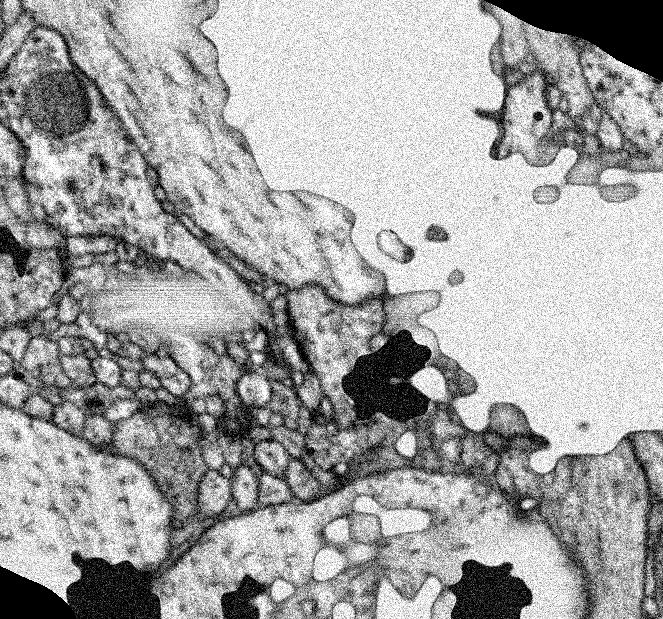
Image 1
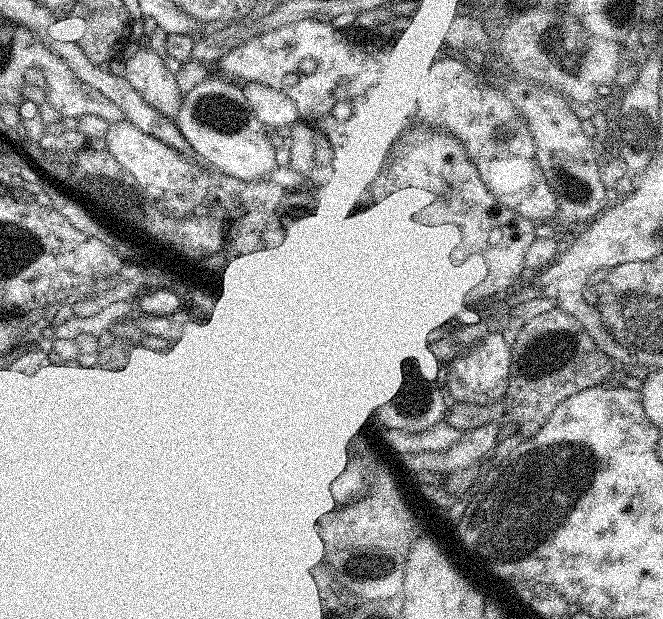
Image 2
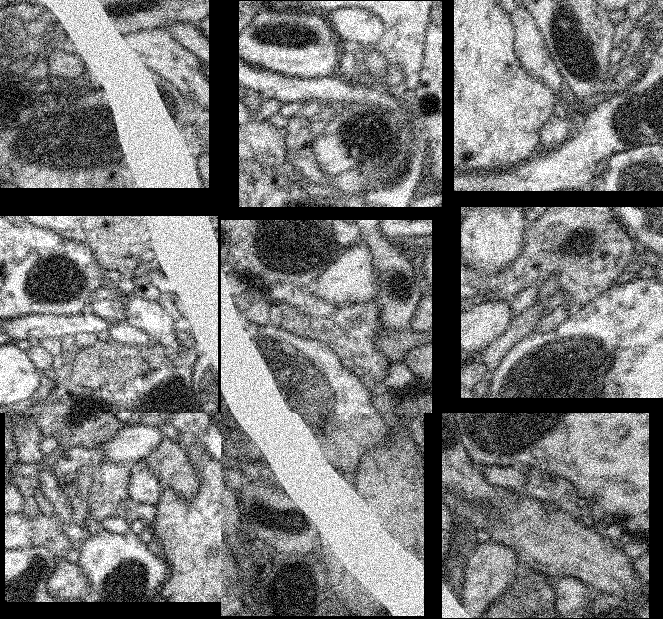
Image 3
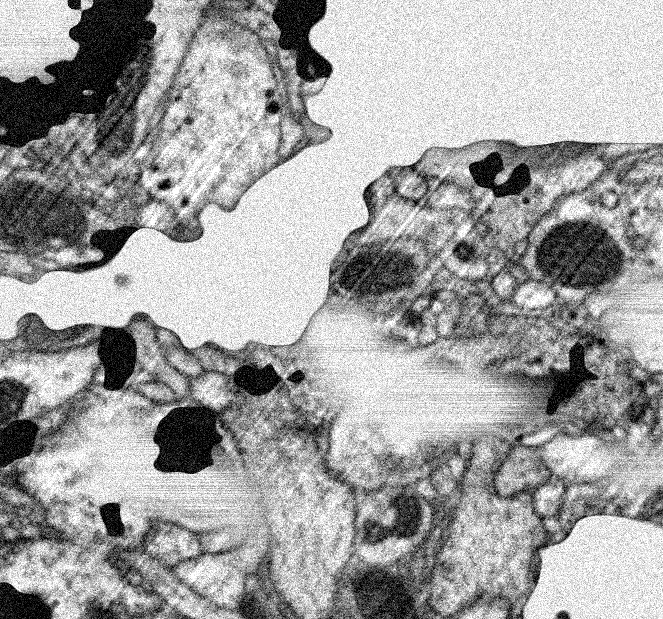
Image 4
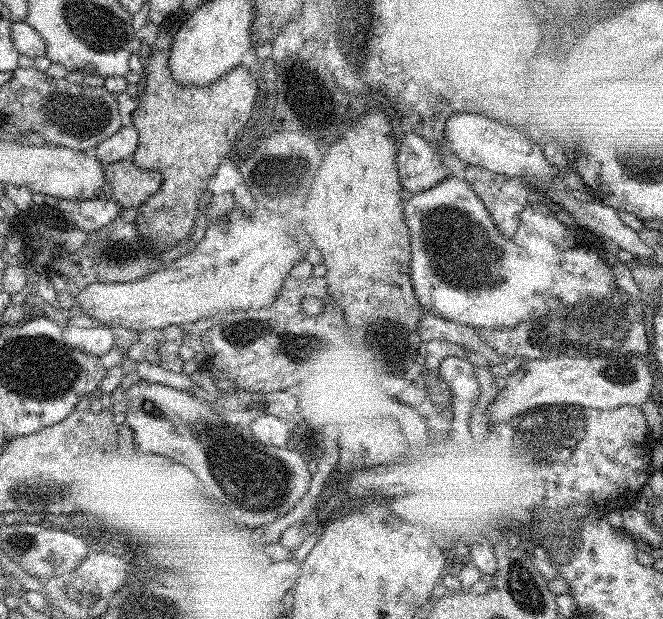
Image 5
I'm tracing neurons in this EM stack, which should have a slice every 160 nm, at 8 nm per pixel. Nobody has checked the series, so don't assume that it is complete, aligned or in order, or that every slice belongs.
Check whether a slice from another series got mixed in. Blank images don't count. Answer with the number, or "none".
1

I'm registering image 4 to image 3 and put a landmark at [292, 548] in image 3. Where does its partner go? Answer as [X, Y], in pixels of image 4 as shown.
[379, 568]

